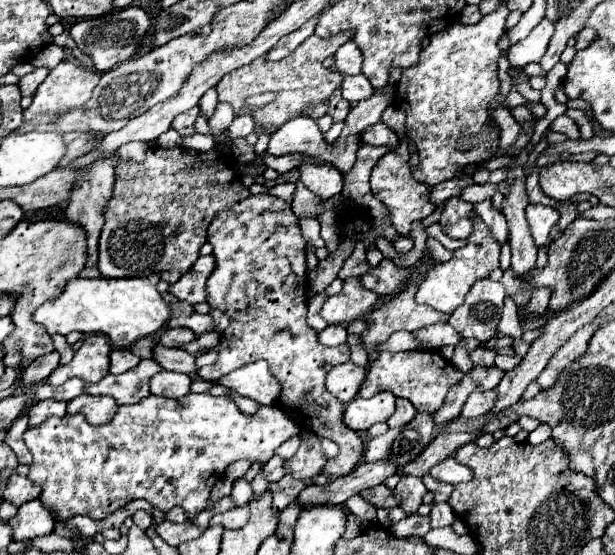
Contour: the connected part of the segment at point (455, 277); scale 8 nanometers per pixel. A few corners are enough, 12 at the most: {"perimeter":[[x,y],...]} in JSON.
{"perimeter":[[474,210],[452,260],[432,266],[416,302],[454,312],[498,268],[500,244]]}

